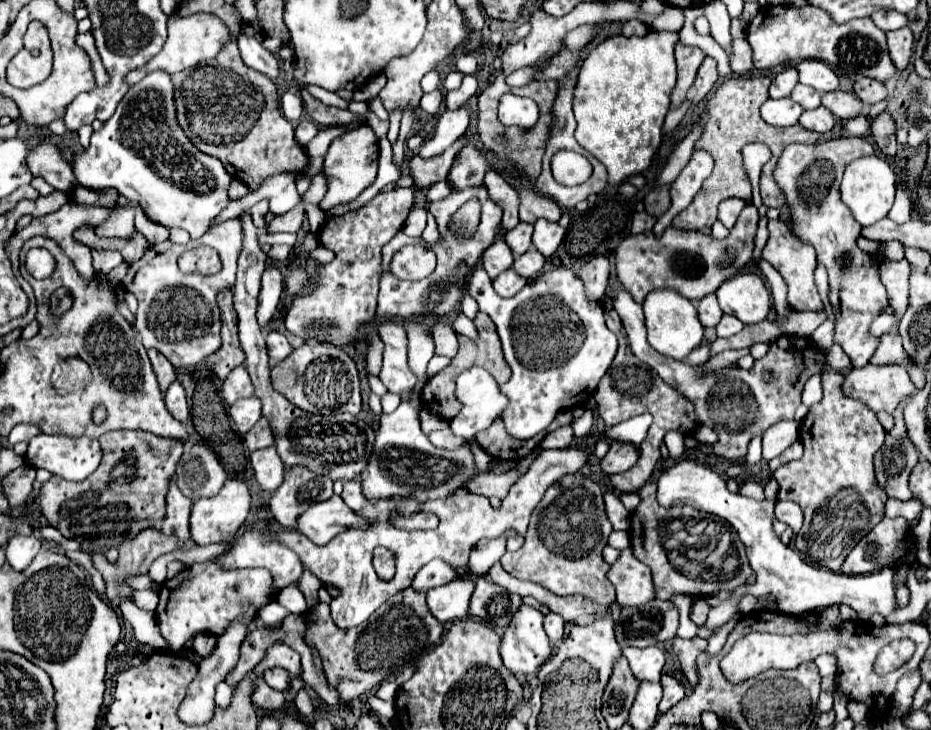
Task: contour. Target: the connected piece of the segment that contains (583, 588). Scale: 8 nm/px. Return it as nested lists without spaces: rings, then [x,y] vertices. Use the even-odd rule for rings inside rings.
[[[580,472],[566,474],[566,478],[562,478],[562,482],[554,482],[554,486],[550,486],[546,490],[542,502],[534,508],[522,548],[516,552],[506,552],[500,558],[500,562],[502,562],[504,570],[508,574],[512,574],[514,578],[536,582],[558,596],[580,594],[580,596],[592,600],[596,606],[608,608],[616,600],[614,586],[606,578],[606,572],[610,566],[602,560],[602,548],[606,546],[610,532],[612,532],[612,526],[604,512],[604,498],[602,498],[600,486],[592,478],[588,478]]]

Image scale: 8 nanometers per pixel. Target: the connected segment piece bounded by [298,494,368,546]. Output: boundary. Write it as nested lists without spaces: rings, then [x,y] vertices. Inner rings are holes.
[[[340,496],[328,498],[328,502],[318,502],[298,516],[298,530],[308,536],[316,546],[324,546],[336,534],[344,532],[350,526],[366,528],[368,522],[356,516]]]

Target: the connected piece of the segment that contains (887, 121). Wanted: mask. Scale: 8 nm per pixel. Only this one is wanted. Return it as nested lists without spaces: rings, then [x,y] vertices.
[[[882,112],[872,120],[872,138],[886,158],[896,156],[898,148],[896,148],[896,136],[894,134],[896,134],[896,126],[894,126],[894,120],[888,112]]]

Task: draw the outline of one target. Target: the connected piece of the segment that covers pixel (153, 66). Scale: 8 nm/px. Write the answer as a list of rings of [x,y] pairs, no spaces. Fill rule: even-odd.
[[[172,14],[168,18],[168,40],[166,40],[164,48],[146,66],[130,72],[126,76],[126,82],[132,86],[132,84],[140,82],[144,76],[148,76],[154,70],[166,70],[168,74],[174,74],[174,72],[198,66],[200,62],[204,62],[208,58],[214,58],[220,52],[220,48],[226,42],[228,36],[230,36],[228,28],[212,14],[192,14],[192,16],[186,16],[186,18],[178,18],[178,16]]]

